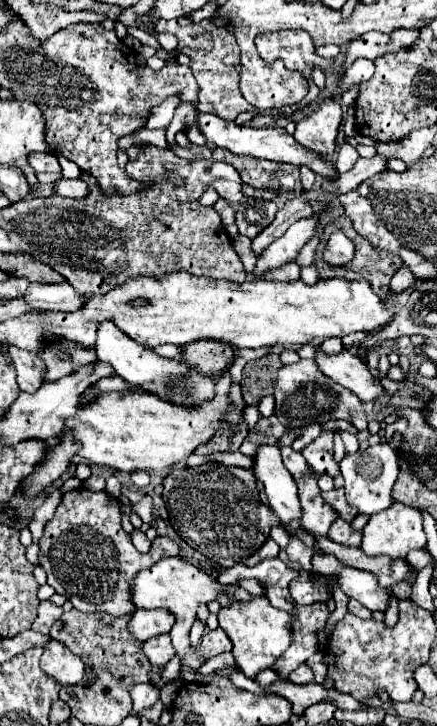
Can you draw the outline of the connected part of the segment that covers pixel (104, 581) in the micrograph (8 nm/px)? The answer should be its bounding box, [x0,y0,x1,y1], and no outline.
[39,487,145,617]

